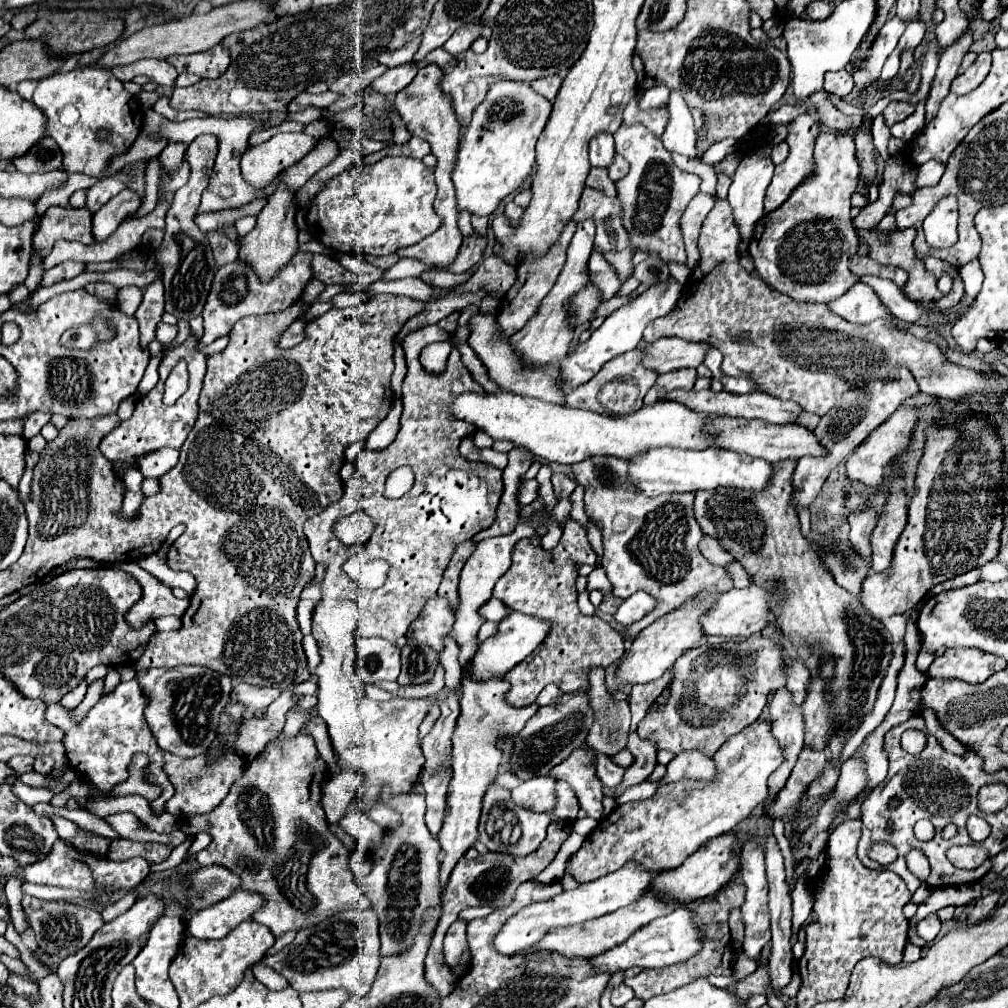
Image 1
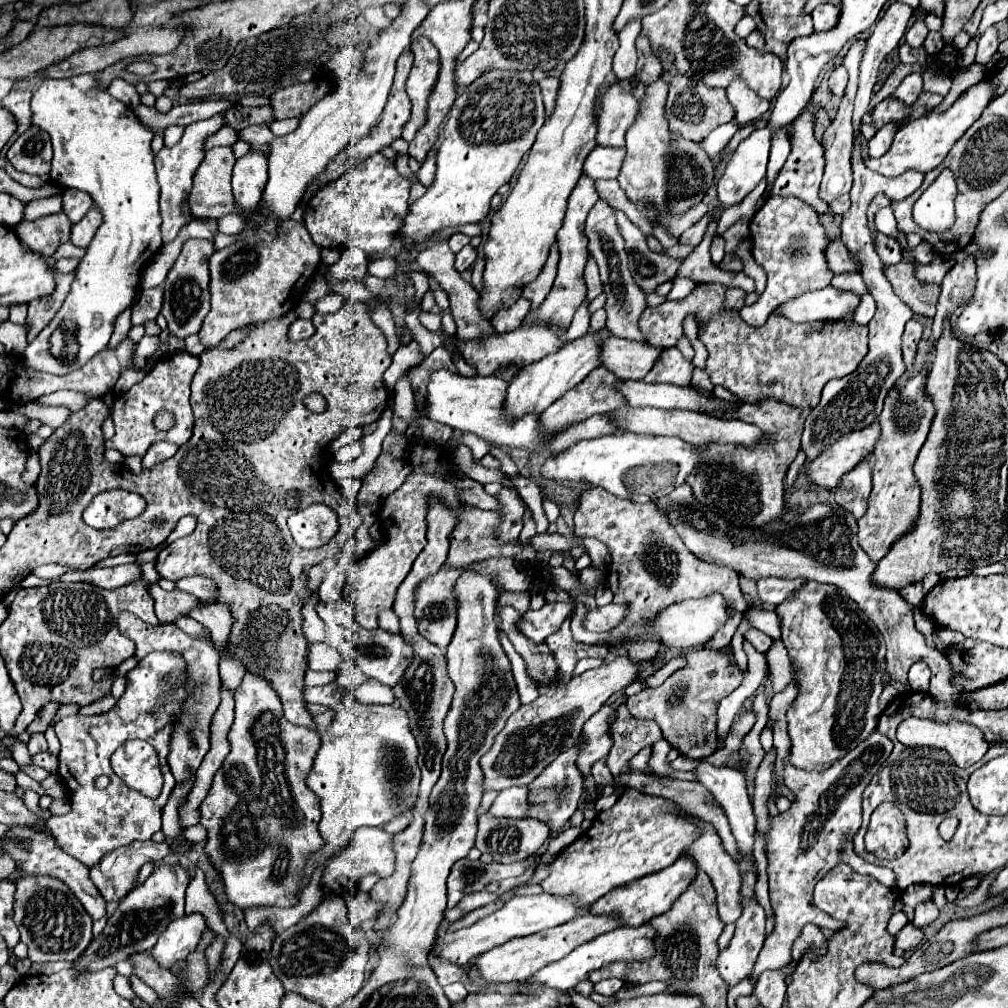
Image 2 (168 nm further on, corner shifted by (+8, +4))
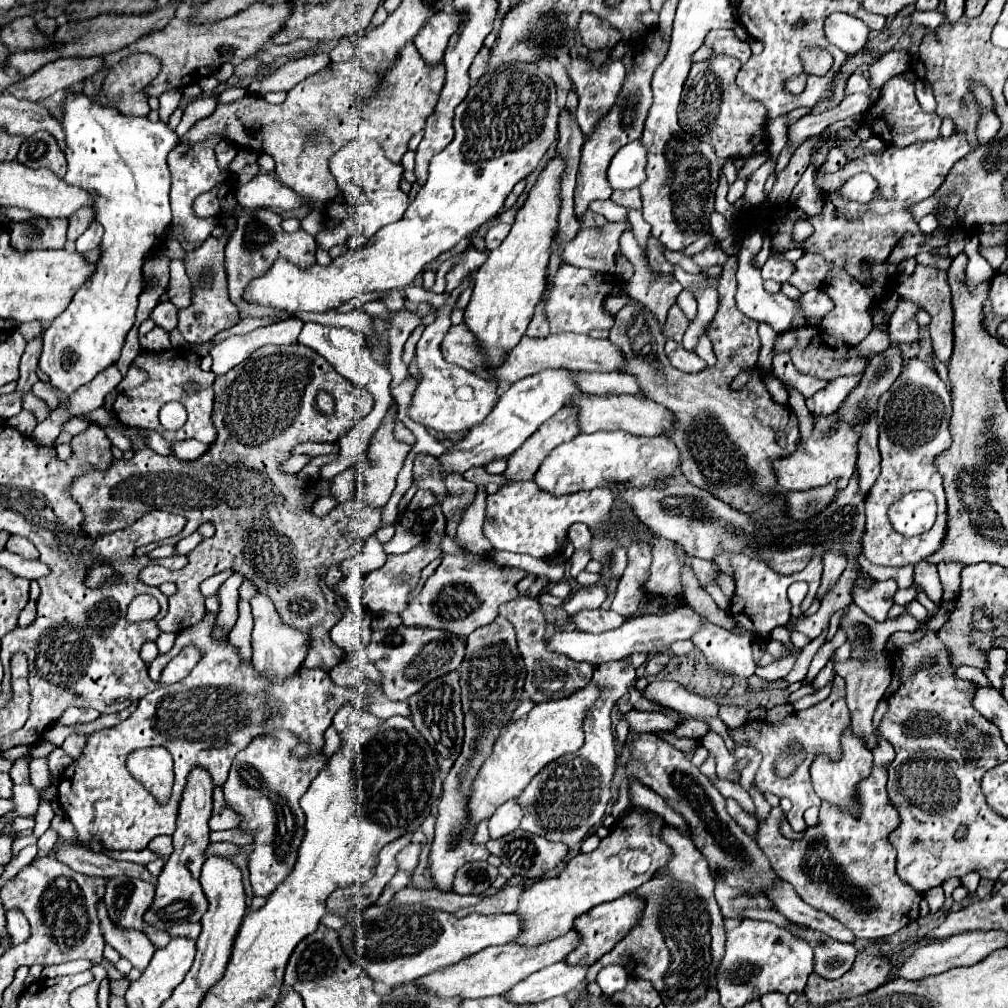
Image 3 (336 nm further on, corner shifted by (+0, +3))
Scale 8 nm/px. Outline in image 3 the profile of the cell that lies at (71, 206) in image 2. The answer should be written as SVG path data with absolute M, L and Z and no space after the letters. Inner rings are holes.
M81 209L77 211L71 219L69 219L69 231L67 231L67 241L77 241L77 237L91 225L93 213L89 209Z

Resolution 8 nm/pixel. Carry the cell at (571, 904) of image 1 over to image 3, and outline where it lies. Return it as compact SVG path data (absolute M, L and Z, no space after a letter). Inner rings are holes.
M371 905L363 913L349 915L347 925L339 931L341 939L341 949L349 959L365 971L373 981L381 981L389 987L399 987L405 983L411 983L429 971L459 963L461 959L491 947L491 945L503 945L513 941L517 933L521 931L521 921L517 919L515 913L511 915L469 915L463 919L457 919L455 915L439 909L429 909L425 905Z

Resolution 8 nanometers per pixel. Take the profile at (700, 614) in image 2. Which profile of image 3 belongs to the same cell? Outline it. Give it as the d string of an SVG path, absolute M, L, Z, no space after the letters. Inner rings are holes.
M683 605L671 613L661 613L661 615L643 615L643 617L635 617L625 621L621 627L613 629L613 631L605 631L605 633L583 633L583 631L555 631L549 641L547 647L549 651L557 653L557 655L565 655L573 661L585 661L595 665L607 663L607 661L617 661L623 659L625 655L633 655L637 651L645 651L645 653L661 653L667 651L669 645L673 641L679 639L691 639L691 635L701 627L703 617L697 615L689 605Z

